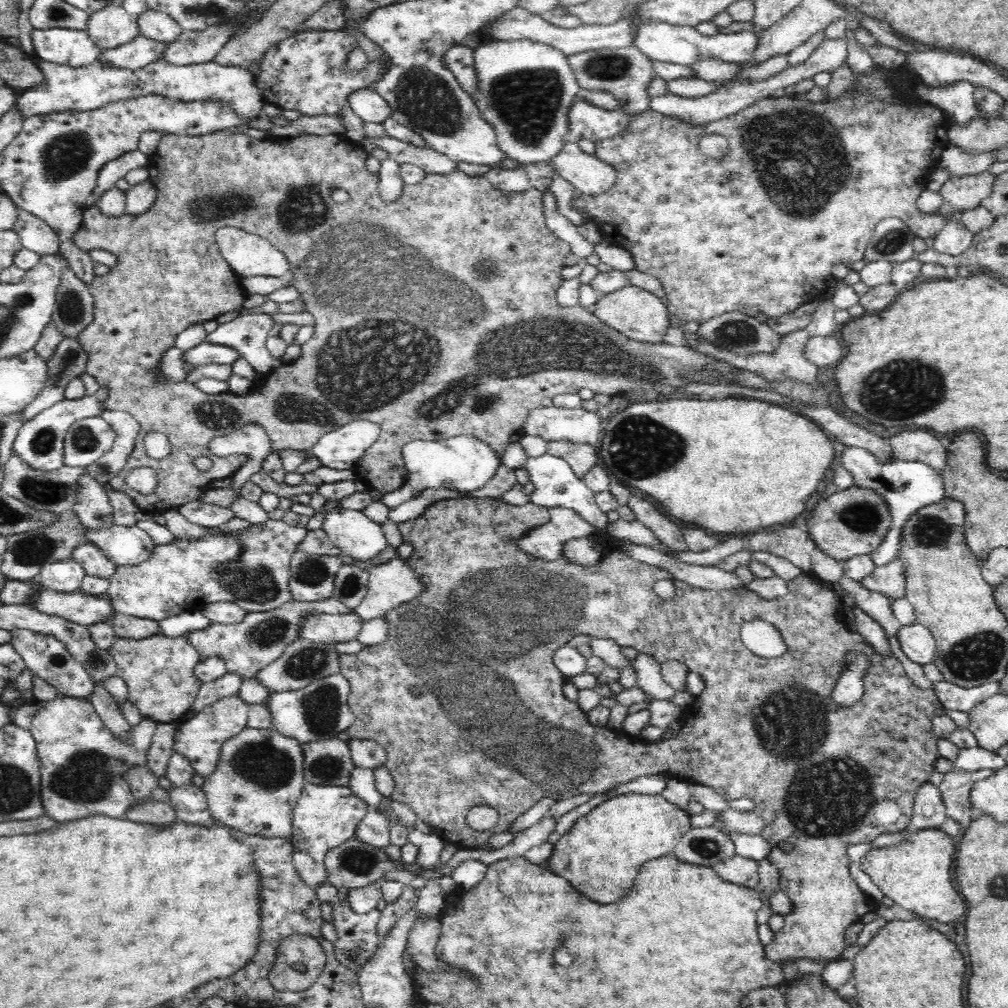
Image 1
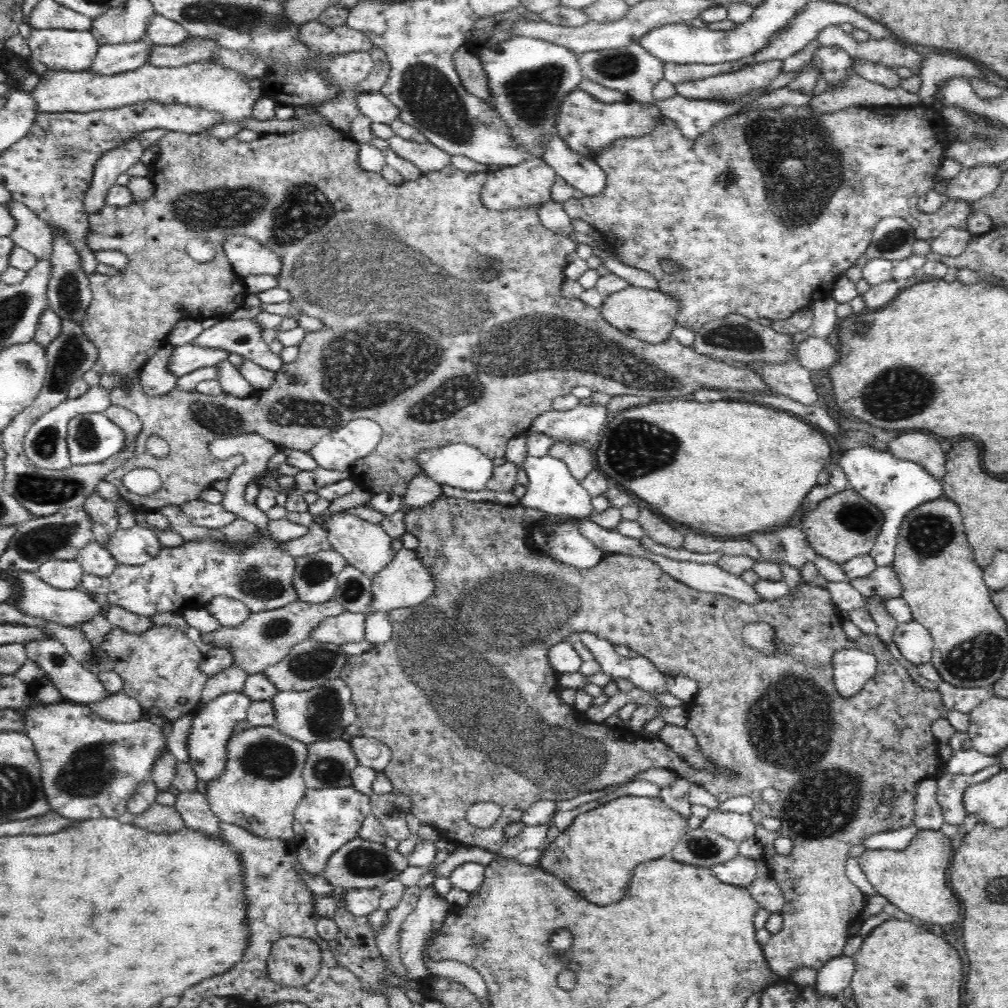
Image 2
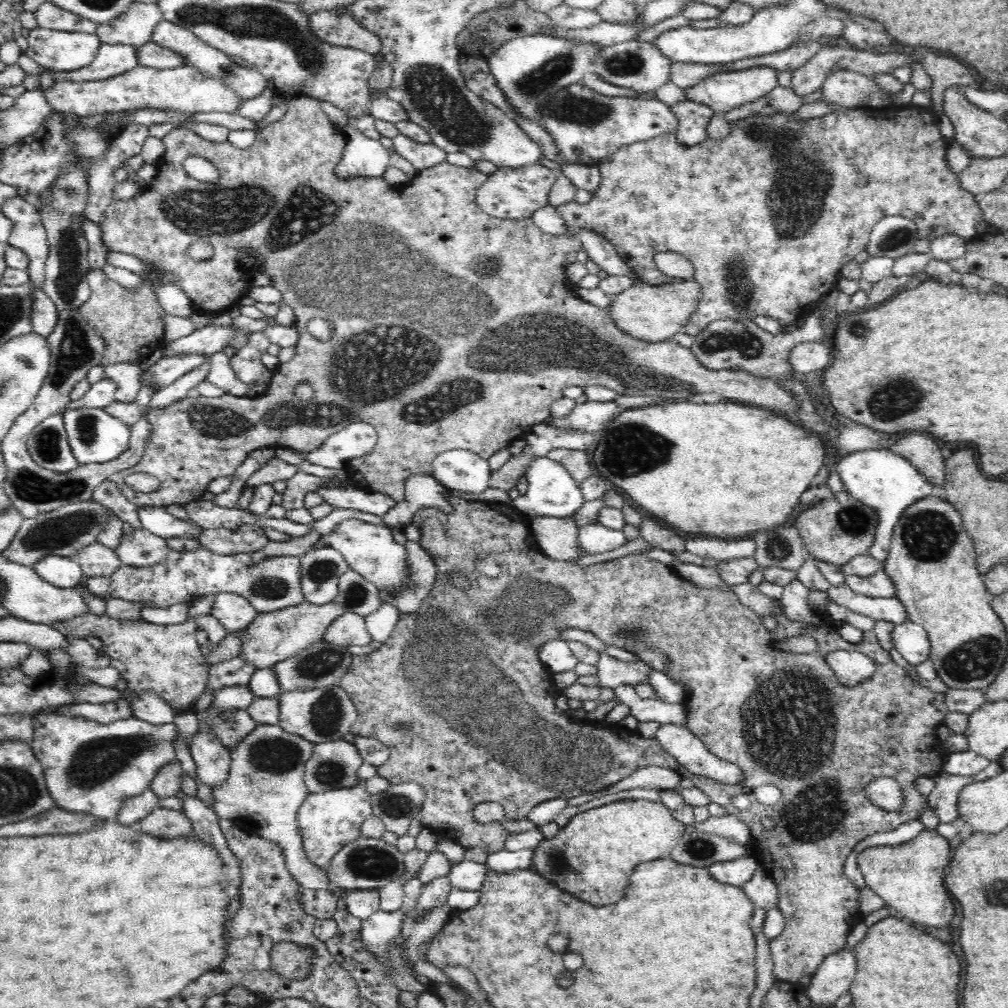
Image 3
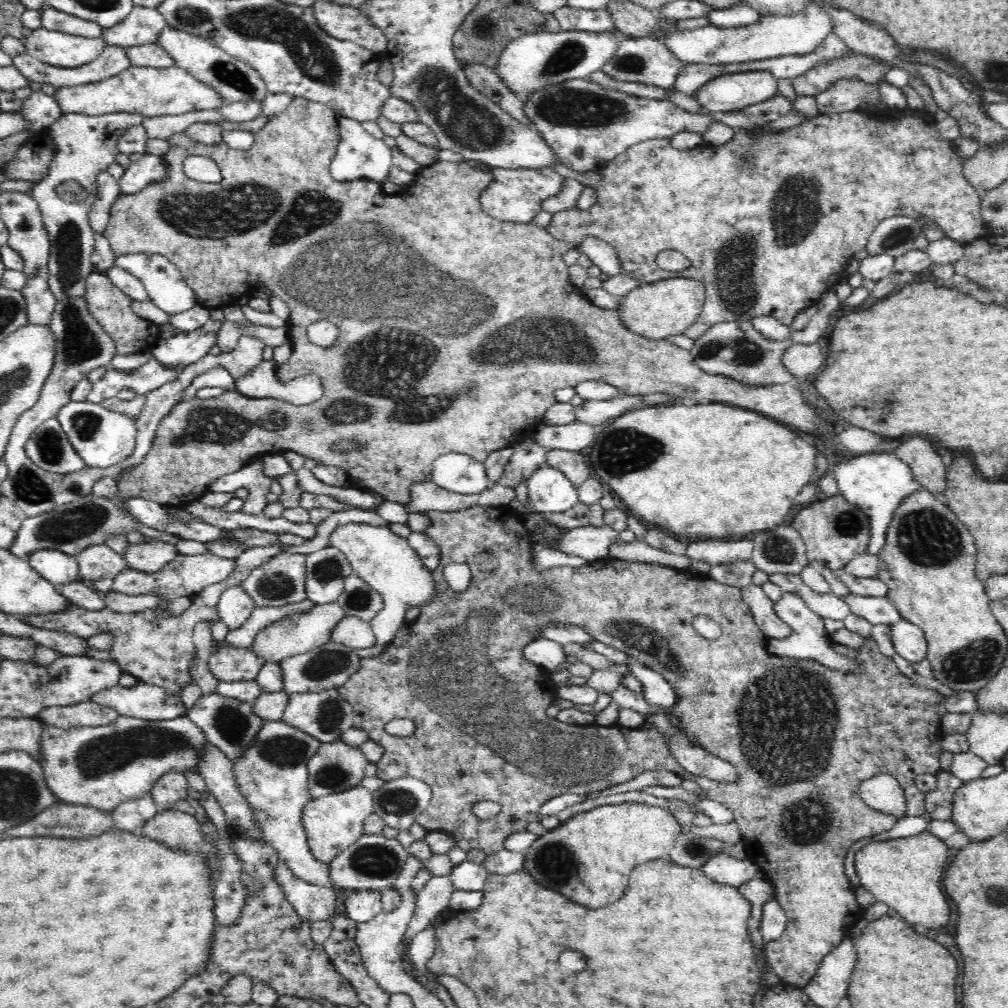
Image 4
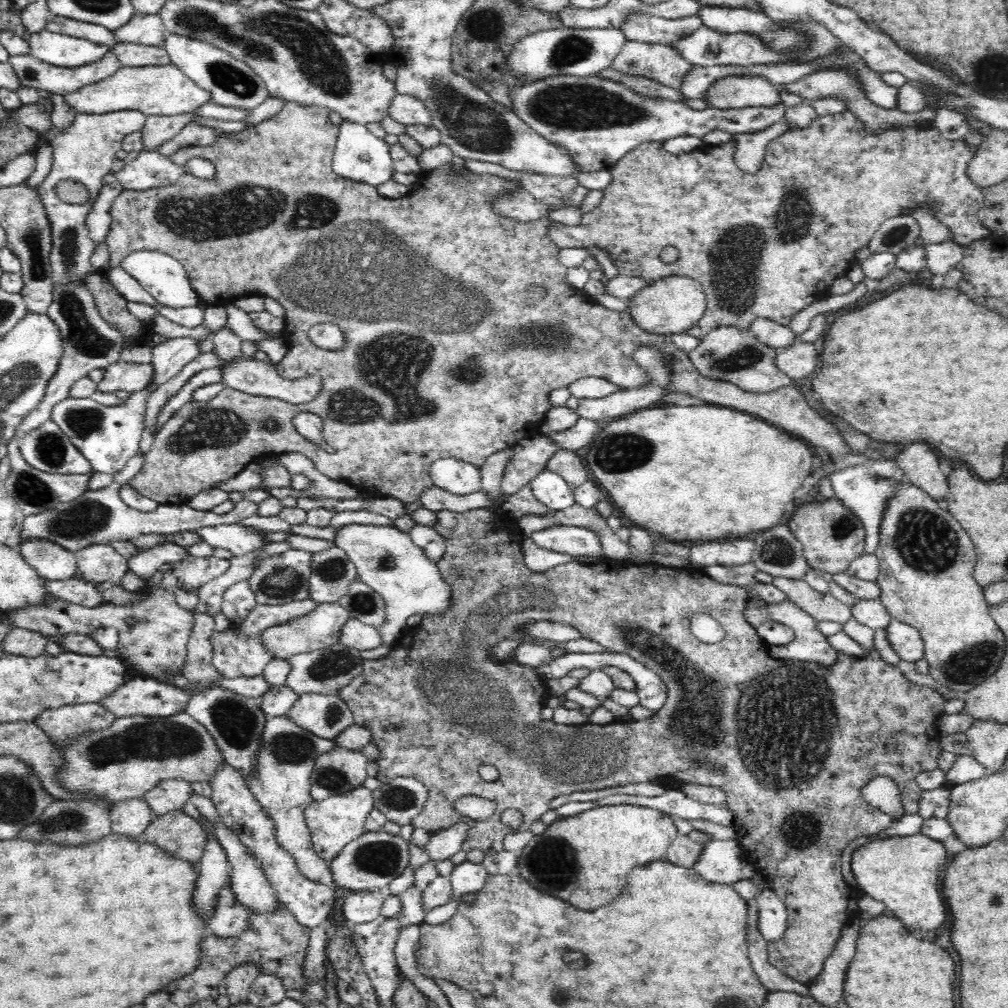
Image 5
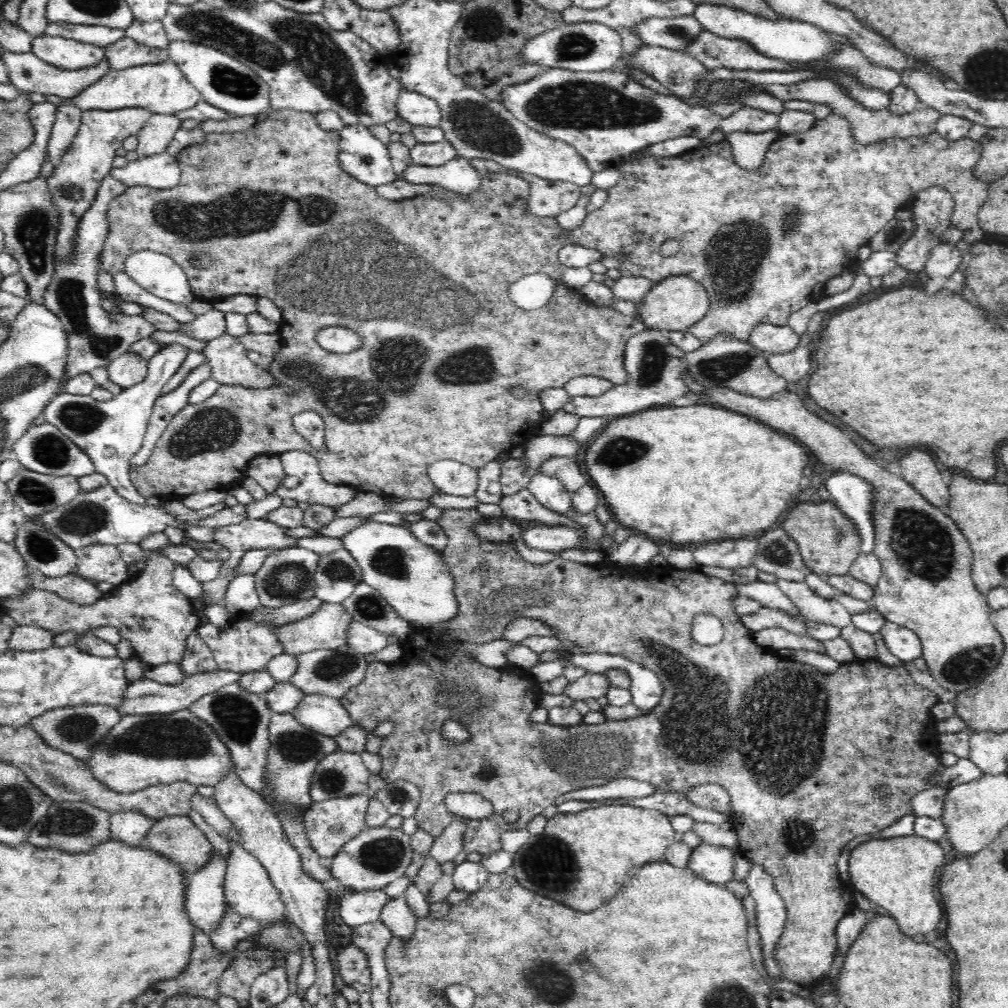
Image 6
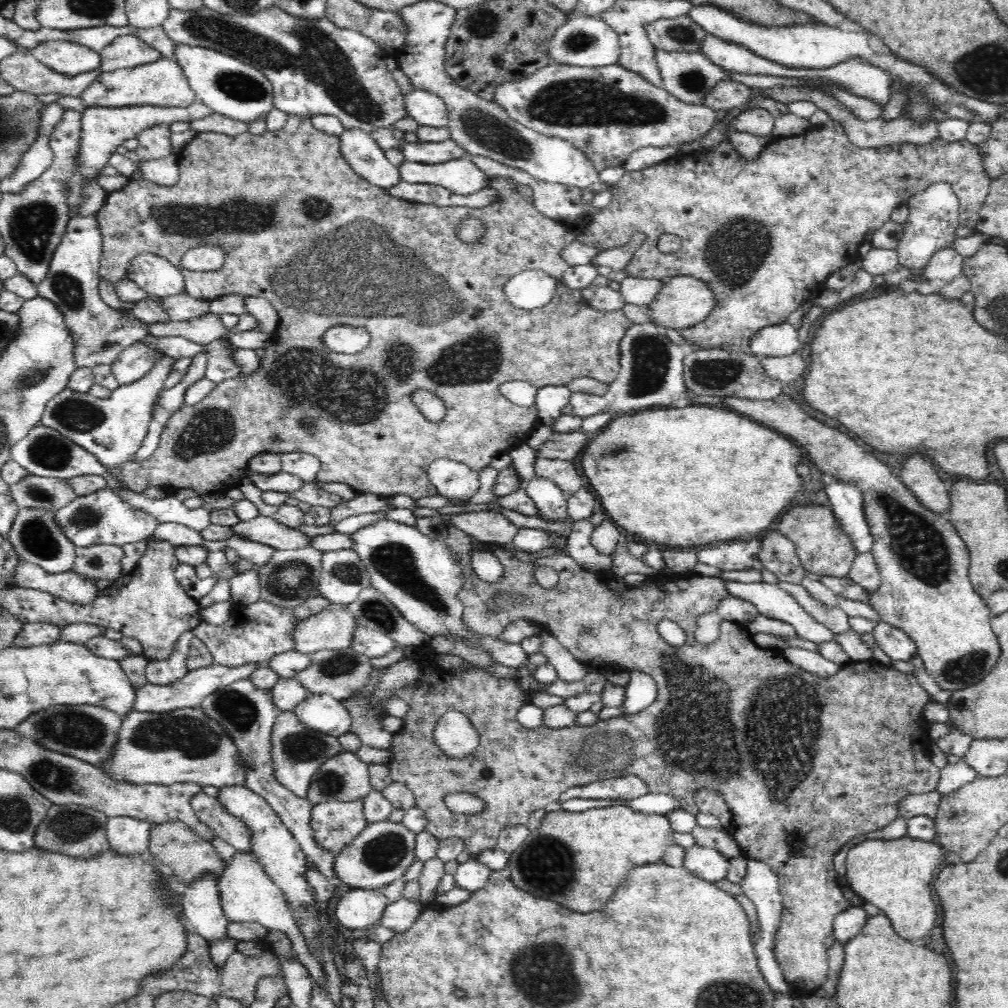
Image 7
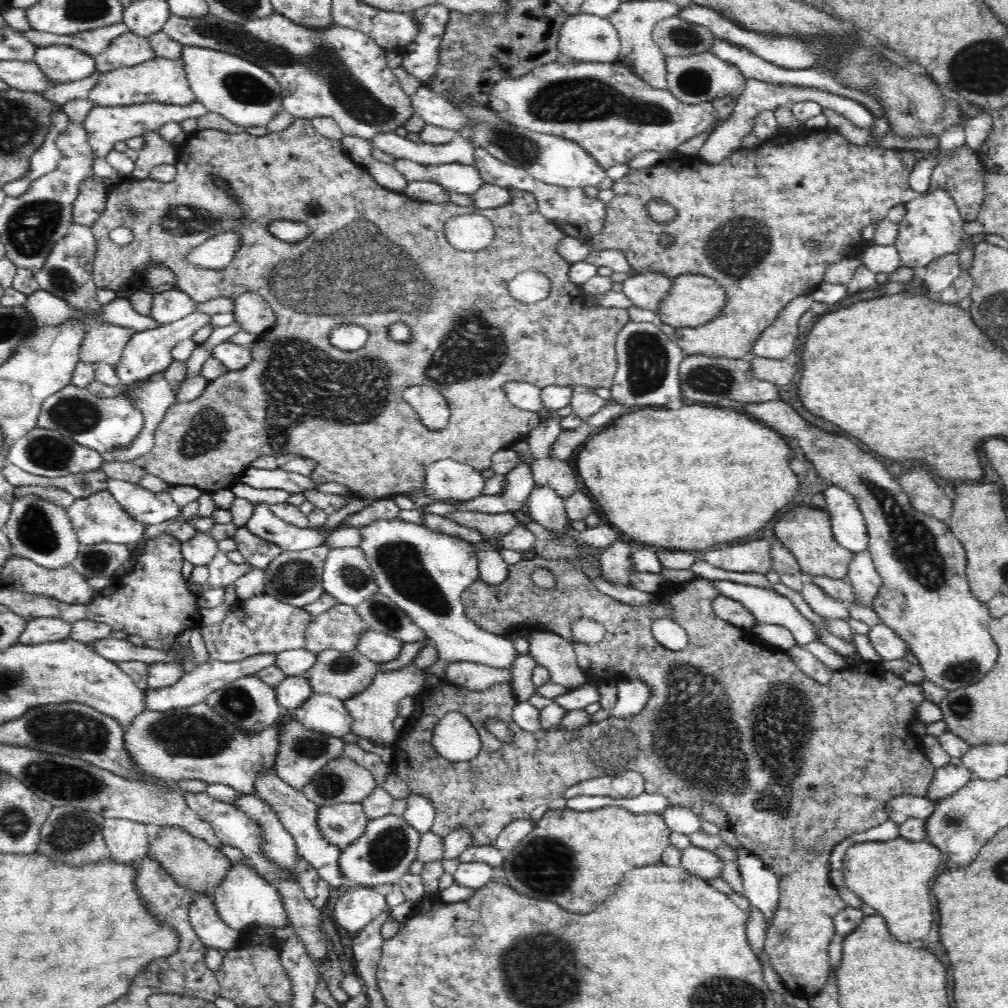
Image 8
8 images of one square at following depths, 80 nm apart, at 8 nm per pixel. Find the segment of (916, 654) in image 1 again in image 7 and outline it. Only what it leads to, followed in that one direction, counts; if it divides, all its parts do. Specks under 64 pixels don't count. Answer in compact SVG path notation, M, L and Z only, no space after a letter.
M880 620L872 630L875 646L882 649L893 661L910 661L916 655L917 648L914 640L904 631Z

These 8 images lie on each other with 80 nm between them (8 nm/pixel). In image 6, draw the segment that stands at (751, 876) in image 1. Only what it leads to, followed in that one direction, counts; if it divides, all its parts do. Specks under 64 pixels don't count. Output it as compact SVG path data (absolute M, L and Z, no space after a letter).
M701 842L693 848L687 866L696 876L711 883L722 884L732 880L735 855L730 849Z

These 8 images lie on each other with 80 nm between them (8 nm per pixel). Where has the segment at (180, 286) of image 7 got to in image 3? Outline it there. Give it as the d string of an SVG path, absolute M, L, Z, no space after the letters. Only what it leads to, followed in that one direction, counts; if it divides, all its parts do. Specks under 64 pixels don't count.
M112 251L108 253L108 263L133 272L148 281L147 286L152 287L158 299L158 305L162 307L166 315L188 318L192 314L195 306L190 296L171 278L167 278L165 272L159 270L158 265L144 261L133 254Z

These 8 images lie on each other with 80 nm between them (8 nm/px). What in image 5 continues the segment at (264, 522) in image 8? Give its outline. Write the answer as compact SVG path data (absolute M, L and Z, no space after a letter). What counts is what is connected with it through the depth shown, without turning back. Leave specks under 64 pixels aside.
M241 523L200 528L197 531L210 546L230 550L232 557L259 551L267 544L265 539L268 531Z

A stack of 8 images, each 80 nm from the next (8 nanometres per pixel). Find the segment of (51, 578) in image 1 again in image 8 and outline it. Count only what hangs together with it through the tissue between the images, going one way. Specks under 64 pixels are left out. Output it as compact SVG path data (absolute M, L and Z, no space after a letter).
M23 495L12 502L4 532L13 546L13 554L29 558L46 568L62 568L76 558L79 546L78 535L66 507L52 503L38 495Z

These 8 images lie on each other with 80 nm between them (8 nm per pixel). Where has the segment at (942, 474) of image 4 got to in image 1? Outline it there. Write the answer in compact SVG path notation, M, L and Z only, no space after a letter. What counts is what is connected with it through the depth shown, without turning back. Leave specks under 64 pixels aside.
M910 430L890 438L890 447L897 460L917 461L941 473L946 470L946 448L928 432Z

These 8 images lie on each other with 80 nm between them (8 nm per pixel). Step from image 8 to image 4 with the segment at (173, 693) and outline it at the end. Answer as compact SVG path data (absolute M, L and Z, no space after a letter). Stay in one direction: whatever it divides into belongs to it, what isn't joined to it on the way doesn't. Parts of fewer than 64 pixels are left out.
M141 680L129 687L118 685L97 692L91 700L116 710L118 716L144 720L170 720L187 712L180 694L172 694L161 686Z

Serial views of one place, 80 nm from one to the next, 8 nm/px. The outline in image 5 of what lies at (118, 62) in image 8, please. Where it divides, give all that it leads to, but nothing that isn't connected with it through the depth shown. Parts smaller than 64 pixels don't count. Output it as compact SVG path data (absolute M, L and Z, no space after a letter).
M118 41L110 48L122 67L168 65L171 63L170 56L163 47L145 46L125 41Z

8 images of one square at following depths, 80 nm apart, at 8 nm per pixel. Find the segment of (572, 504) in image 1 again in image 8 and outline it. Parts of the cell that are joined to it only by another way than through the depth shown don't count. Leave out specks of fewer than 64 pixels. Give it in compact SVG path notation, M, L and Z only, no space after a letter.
M535 486L530 494L528 506L528 515L531 520L558 537L568 536L571 526L567 517L565 500L554 490Z

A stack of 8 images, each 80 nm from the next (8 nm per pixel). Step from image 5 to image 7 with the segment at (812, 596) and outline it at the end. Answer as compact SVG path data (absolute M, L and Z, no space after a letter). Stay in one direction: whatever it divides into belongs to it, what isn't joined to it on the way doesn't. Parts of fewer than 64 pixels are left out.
M779 581L778 585L782 590L789 592L814 620L817 620L828 630L832 631L834 636L848 632L851 629L849 624L850 617L841 608L827 608L823 606L814 598L811 598L808 591L801 584L793 585L792 583Z

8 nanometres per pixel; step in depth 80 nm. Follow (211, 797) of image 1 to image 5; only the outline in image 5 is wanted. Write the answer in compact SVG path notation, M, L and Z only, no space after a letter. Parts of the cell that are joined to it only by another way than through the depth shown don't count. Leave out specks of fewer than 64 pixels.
M287 714L268 717L263 736L257 758L257 771L253 779L247 782L248 788L258 802L261 802L264 812L274 820L278 842L293 854L303 875L314 882L332 887L335 880L330 863L320 858L314 850L305 810L313 801L310 774L316 757L332 751L336 744L334 740L321 738L298 726Z

